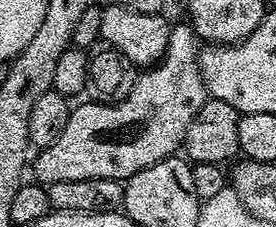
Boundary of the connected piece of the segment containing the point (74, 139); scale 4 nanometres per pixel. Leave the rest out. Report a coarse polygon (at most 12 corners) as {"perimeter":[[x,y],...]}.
{"perimeter":[[200,40],[118,103],[85,101],[33,156],[42,185],[125,181],[185,144],[208,98]]}

